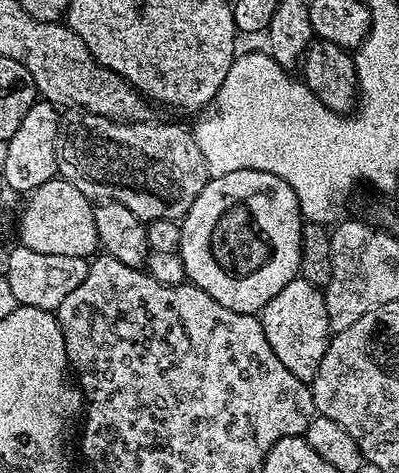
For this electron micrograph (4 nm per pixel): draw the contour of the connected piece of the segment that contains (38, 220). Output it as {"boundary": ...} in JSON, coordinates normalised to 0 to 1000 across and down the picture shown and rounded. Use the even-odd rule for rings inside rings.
{"boundary":[[[140,376],[93,393],[65,416],[68,433],[48,457],[45,514],[73,529],[93,529],[93,537],[153,537],[163,545],[228,545],[251,531],[243,503],[243,469],[233,425],[221,414],[203,410],[183,385]]]}

